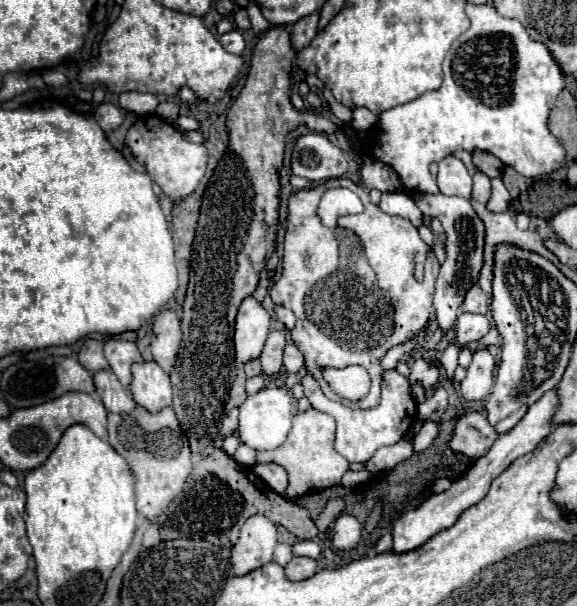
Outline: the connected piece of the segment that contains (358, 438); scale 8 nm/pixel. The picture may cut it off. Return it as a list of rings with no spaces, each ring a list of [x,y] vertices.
[[[396,369],[384,371],[382,399],[380,399],[380,405],[376,405],[374,409],[348,409],[338,401],[330,401],[328,397],[324,397],[318,381],[310,373],[304,375],[302,385],[304,385],[304,395],[310,399],[312,407],[336,419],[336,451],[348,463],[366,463],[380,447],[398,443],[408,433],[408,429],[416,419],[416,401],[414,397],[410,397],[410,391],[412,391],[410,383]]]

